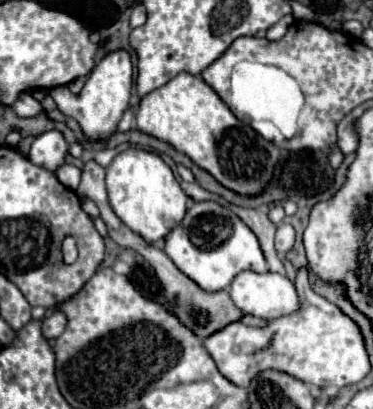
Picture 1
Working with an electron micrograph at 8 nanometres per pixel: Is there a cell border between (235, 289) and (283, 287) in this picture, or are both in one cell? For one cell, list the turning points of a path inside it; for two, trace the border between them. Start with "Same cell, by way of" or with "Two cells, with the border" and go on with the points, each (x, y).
Same cell, by way of (259, 293)

